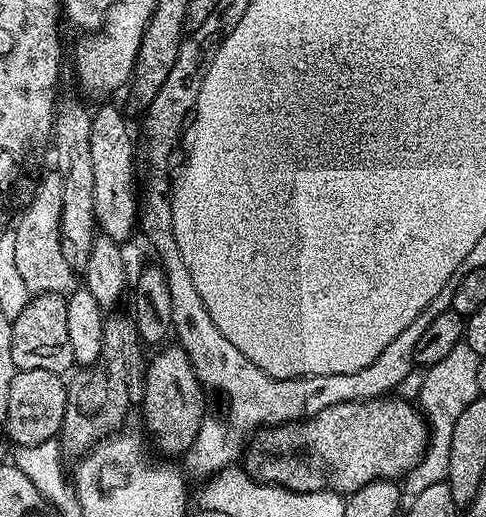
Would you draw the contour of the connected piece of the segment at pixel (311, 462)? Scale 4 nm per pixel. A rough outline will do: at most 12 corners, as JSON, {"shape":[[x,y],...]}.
{"shape":[[410,399],[264,426],[242,467],[288,492],[403,478],[429,427]]}

